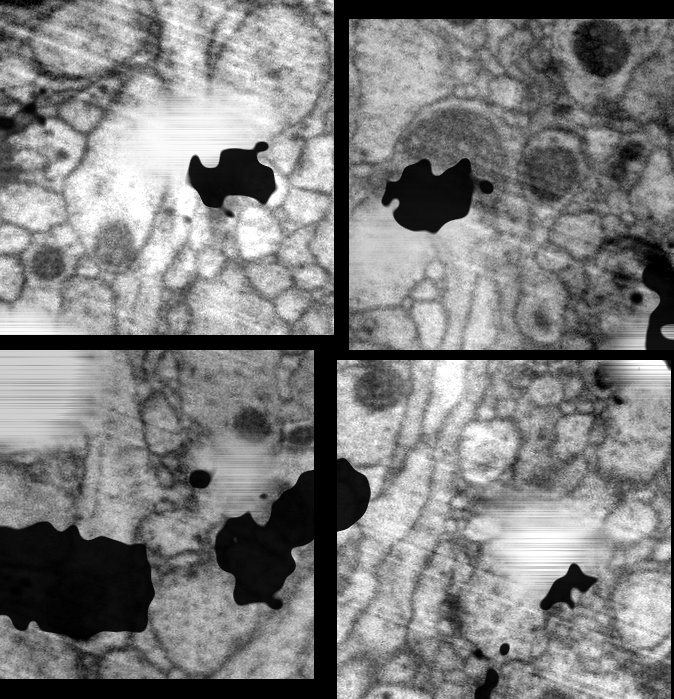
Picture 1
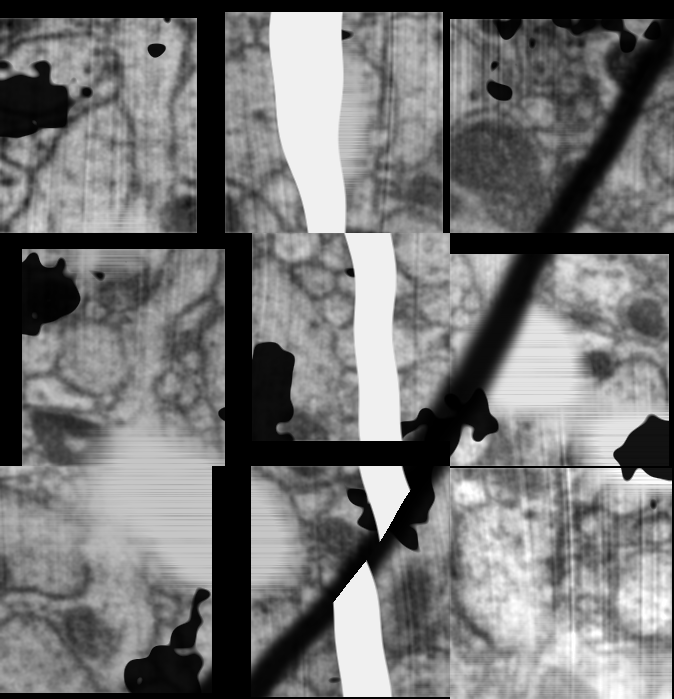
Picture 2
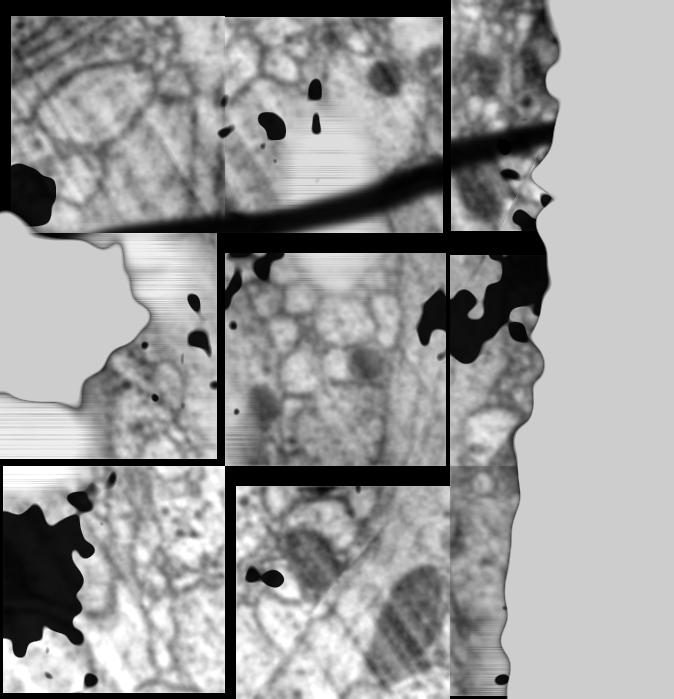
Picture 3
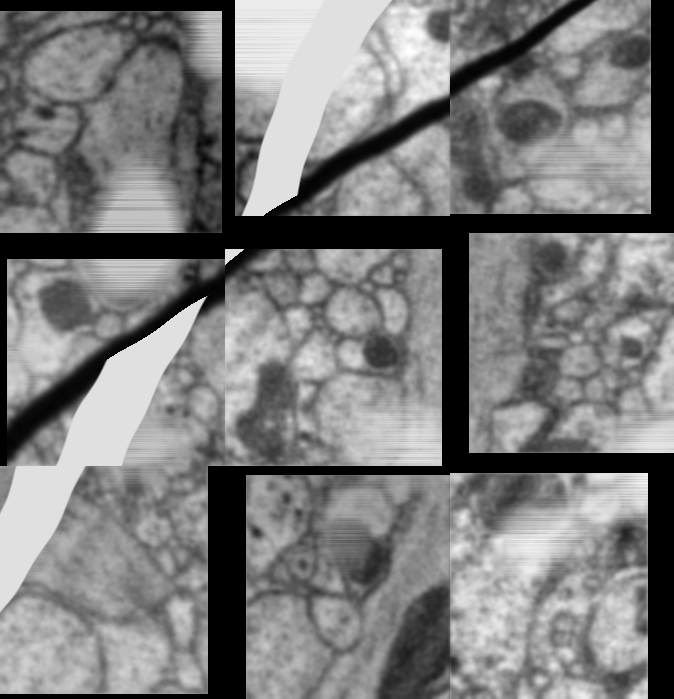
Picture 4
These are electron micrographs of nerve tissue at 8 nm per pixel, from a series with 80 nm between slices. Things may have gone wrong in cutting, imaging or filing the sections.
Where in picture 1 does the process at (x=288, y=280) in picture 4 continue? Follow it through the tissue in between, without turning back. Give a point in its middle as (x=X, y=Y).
(x=270, y=279)

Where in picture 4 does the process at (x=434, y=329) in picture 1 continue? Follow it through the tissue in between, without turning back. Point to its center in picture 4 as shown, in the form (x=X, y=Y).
(x=394, y=306)

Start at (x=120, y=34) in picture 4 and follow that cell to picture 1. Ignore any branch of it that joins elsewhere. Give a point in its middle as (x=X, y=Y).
(x=93, y=35)

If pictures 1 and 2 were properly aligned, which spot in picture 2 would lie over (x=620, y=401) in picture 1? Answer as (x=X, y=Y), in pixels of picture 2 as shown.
(x=608, y=392)

